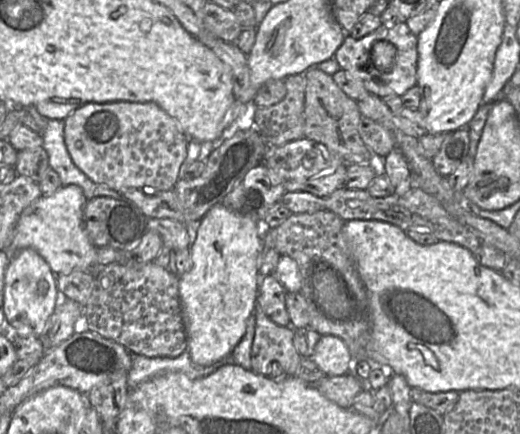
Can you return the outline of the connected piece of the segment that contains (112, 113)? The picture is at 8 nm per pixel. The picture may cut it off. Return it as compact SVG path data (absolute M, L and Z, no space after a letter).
M90 102L64 120L64 140L75 165L95 183L106 185L115 191L128 188L159 191L174 189L187 156L189 139L178 122L153 102Z

